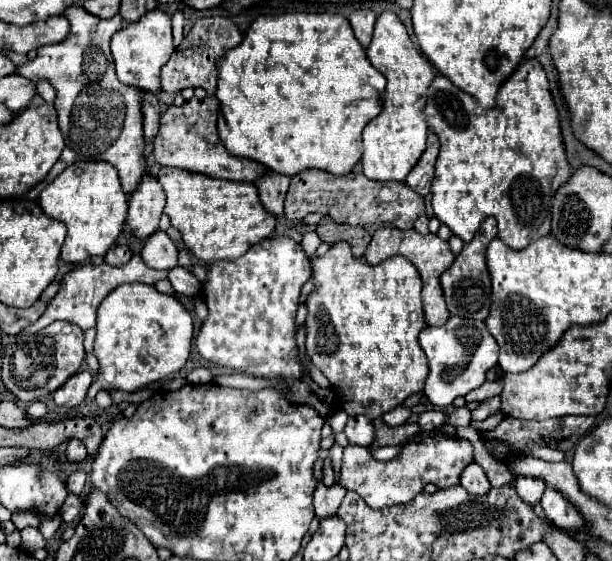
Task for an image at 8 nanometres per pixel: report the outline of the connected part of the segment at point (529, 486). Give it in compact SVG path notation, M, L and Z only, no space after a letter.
M517 477L515 489L517 489L519 497L521 497L527 505L535 507L535 505L541 501L541 497L543 497L545 483L543 483L541 479L533 479L533 477Z

